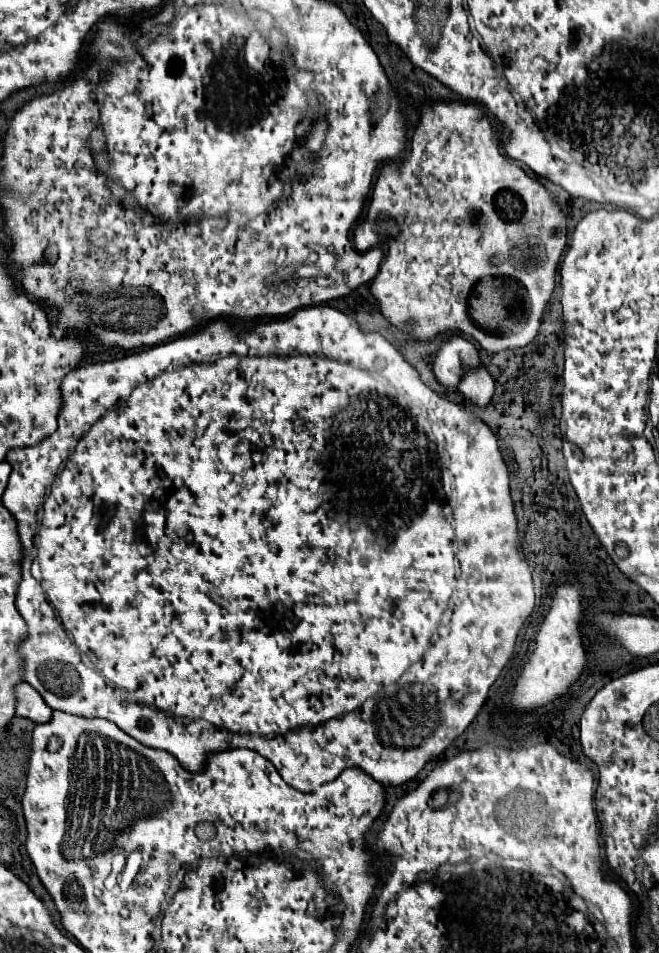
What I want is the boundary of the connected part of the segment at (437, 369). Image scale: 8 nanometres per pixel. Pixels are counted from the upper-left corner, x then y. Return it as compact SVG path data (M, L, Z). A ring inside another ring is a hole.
M462 335L444 339L434 355L434 375L446 387L456 387L466 367L478 365L478 351Z

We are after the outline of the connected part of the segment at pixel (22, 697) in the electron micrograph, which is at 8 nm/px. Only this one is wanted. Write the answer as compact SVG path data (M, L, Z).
M18 683L14 687L14 695L16 695L16 715L32 719L34 723L46 723L52 717L52 709L46 709L46 703L42 701L42 697L38 697L38 693L34 693L32 685L28 683Z

